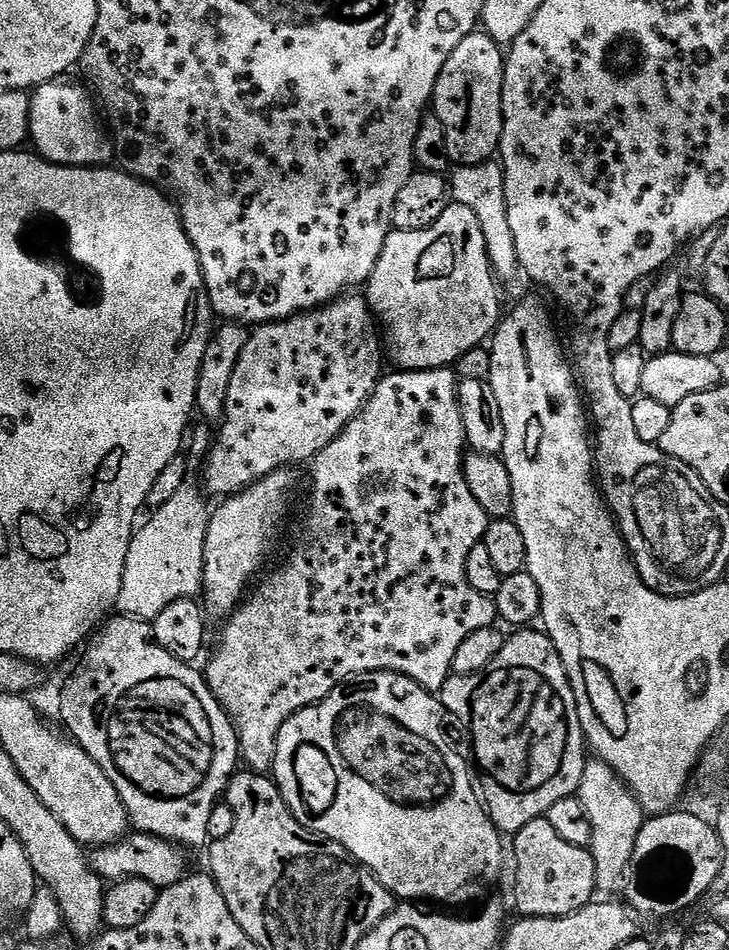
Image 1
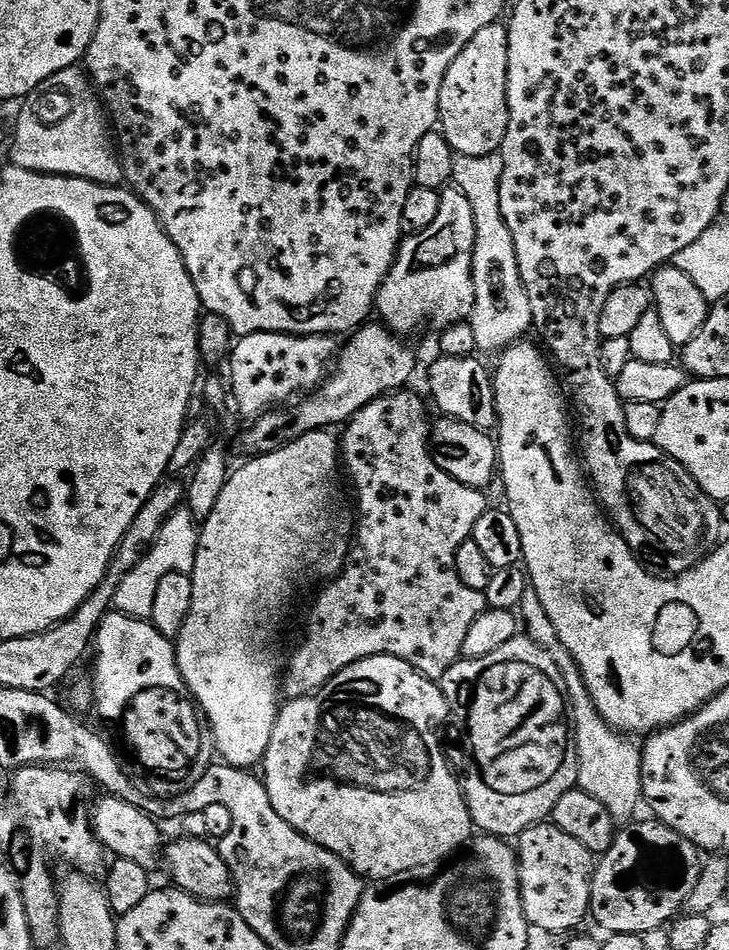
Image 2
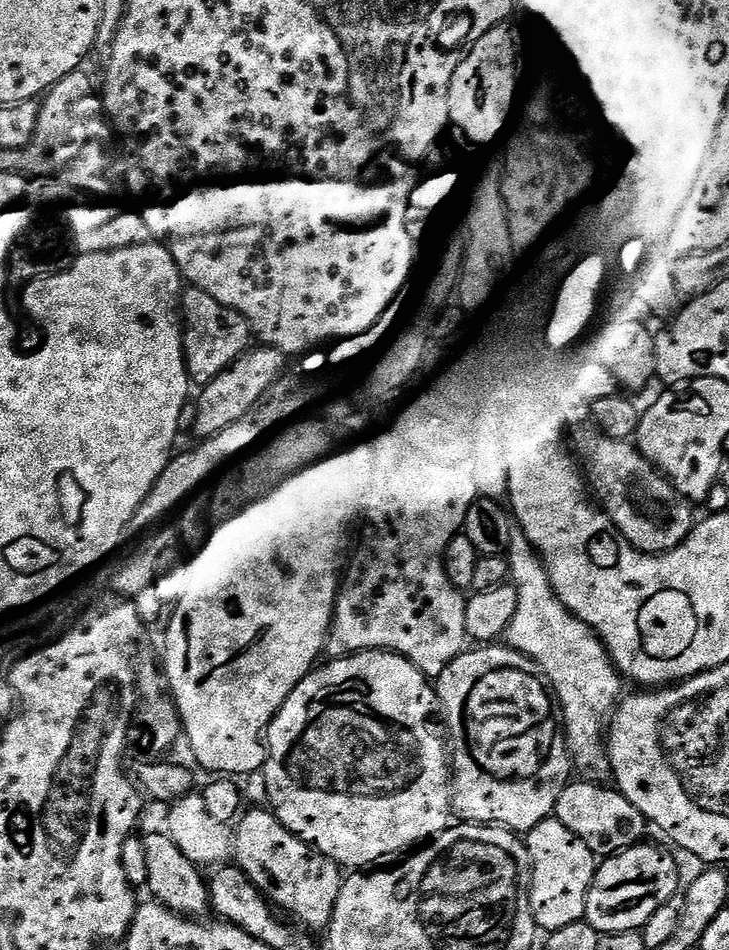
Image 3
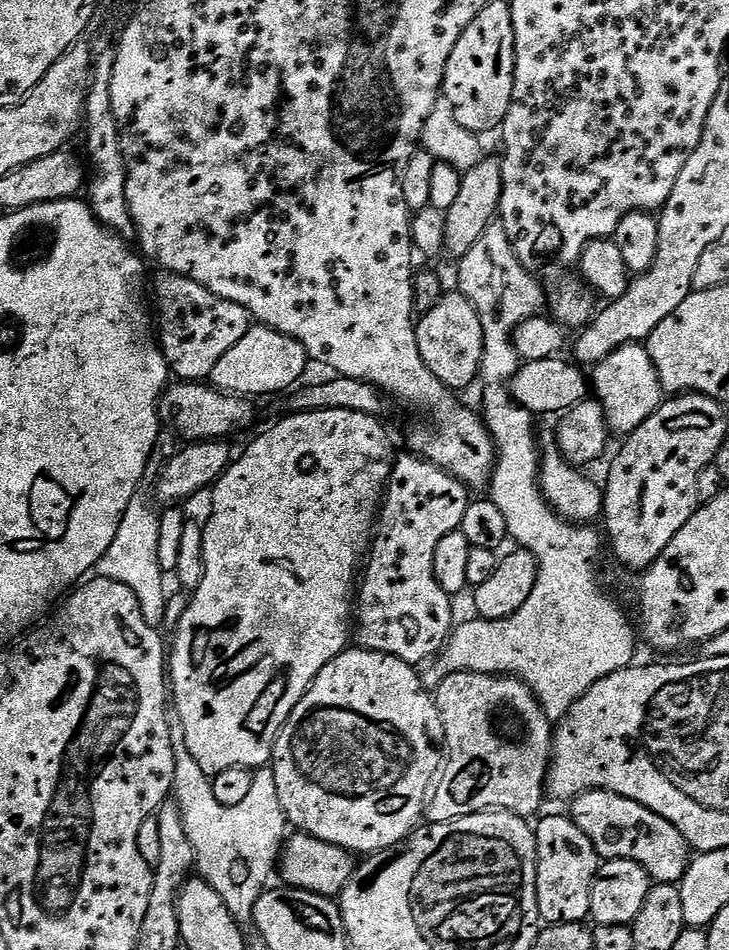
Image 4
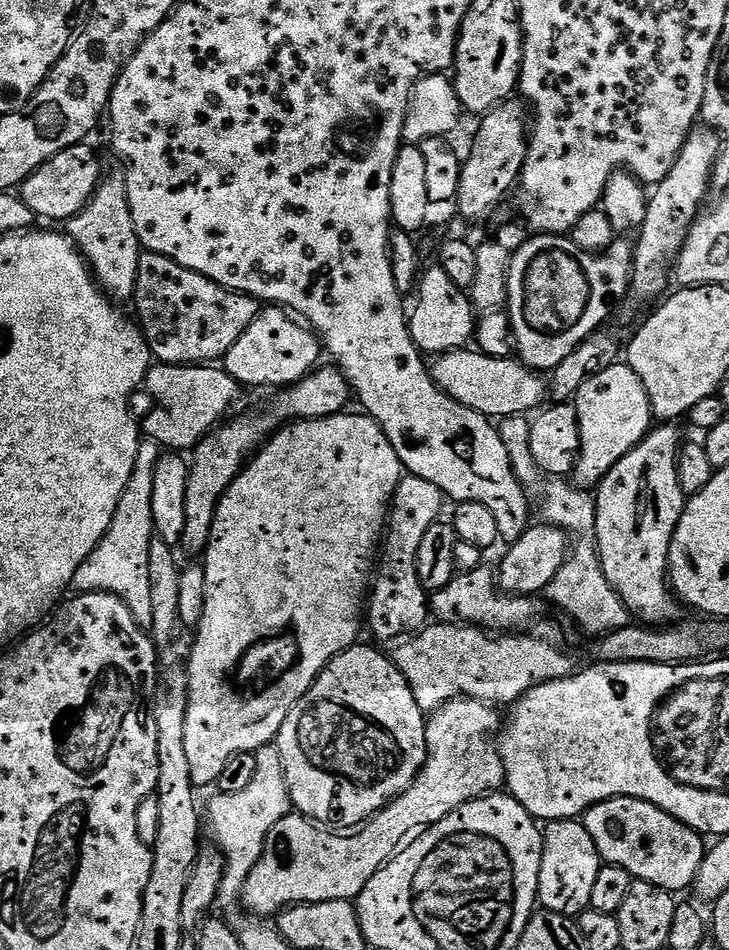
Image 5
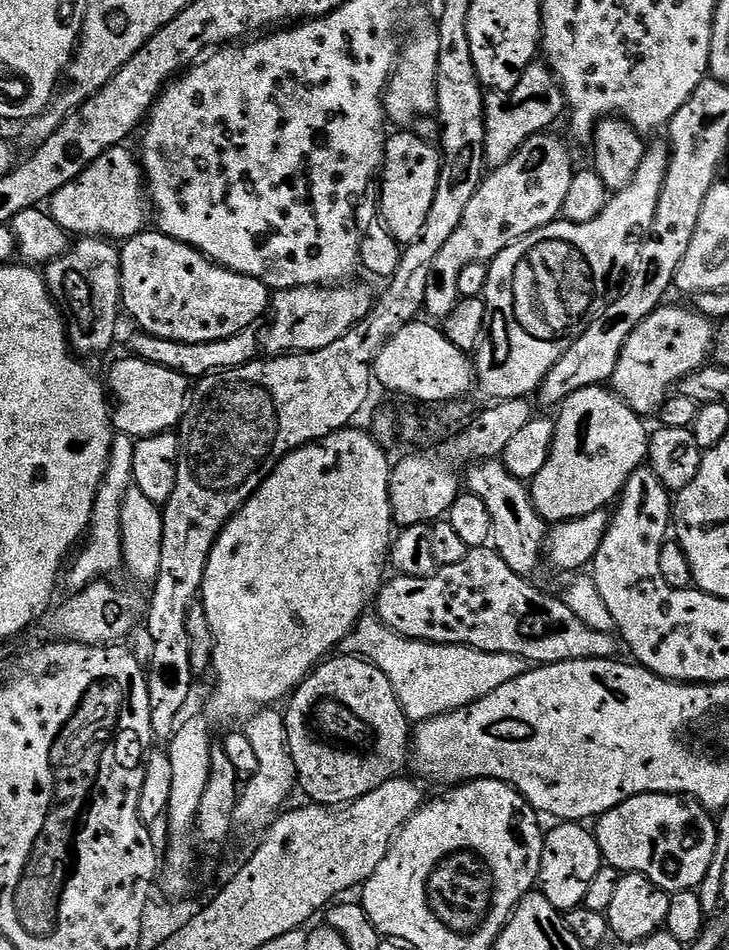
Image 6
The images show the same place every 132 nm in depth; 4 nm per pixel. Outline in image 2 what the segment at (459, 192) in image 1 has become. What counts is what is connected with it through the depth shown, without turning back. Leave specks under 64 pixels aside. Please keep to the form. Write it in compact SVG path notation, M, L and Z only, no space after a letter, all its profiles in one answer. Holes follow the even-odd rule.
M499 152L482 154L481 156L461 156L454 158L454 170L451 183L466 196L474 212L474 250L473 250L473 286L474 304L470 323L474 330L474 342L480 352L499 354L514 343L523 341L527 332L533 331L530 298L526 298L526 290L522 282L522 274L518 270L518 254L514 250L514 238L510 234L510 226L502 218L502 194L500 179L502 178L502 158Z

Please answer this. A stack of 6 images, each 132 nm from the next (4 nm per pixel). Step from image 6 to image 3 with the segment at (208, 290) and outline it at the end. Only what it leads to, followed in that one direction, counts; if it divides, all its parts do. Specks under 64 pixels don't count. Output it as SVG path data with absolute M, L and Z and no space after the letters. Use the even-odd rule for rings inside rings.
M188 286L183 289L178 301L178 316L182 321L184 365L188 367L189 377L195 383L197 380L197 385L209 384L223 368L227 368L241 352L249 347L248 336L250 337L250 329L248 323L234 310L222 306L222 302L218 302L216 298L210 298L210 294L206 294L201 288Z

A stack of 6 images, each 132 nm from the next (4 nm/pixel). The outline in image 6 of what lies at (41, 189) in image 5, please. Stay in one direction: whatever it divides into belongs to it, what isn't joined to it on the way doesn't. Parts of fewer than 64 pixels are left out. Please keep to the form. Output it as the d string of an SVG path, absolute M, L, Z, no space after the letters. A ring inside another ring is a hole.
M127 147L111 148L102 154L74 182L62 186L50 201L54 222L77 237L99 236L123 242L145 231L150 224L150 208L146 201L146 181L142 164L127 152Z

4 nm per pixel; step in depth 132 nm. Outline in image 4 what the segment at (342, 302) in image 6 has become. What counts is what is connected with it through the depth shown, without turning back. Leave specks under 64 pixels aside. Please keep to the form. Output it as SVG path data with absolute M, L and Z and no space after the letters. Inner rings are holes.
M253 326L218 361L218 366L214 366L210 384L211 387L219 388L221 392L229 396L245 398L272 396L275 392L287 393L293 386L299 385L301 383L299 380L303 378L304 371L308 367L310 367L308 352L297 340L273 328Z

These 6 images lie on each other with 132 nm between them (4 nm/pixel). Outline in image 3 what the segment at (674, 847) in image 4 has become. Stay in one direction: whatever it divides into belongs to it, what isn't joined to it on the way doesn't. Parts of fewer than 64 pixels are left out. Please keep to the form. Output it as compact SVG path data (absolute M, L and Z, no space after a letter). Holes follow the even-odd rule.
M570 782L566 790L562 790L554 816L566 826L566 830L574 830L574 834L578 834L597 857L613 856L645 839L644 831L650 828L649 821L615 787L604 788L608 786L600 782L576 783Z

